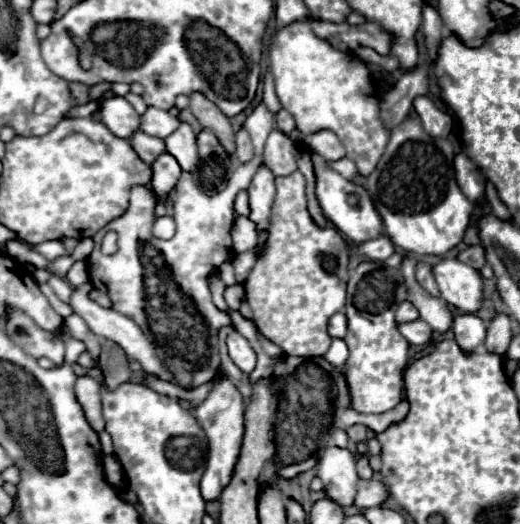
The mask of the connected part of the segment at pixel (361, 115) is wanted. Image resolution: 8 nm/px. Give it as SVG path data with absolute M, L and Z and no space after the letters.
M291 23L279 29L277 35L273 37L273 43L269 45L269 61L273 67L277 97L283 109L293 115L299 133L313 135L315 131L323 131L323 129L333 131L343 143L347 157L357 165L359 173L367 177L375 169L389 141L389 131L387 127L383 127L383 119L379 119L379 97L373 89L371 73L367 65L357 55L339 51L331 47L331 43L327 43L325 39L319 39L311 31L311 27L307 27L307 23Z

